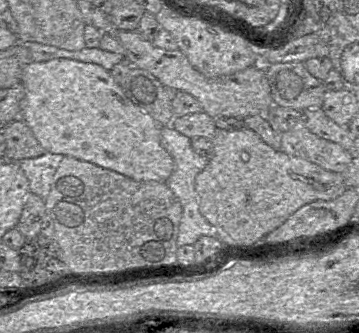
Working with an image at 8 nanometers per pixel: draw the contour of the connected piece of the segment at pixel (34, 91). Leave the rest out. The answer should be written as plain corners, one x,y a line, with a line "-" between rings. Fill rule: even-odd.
57,58
45,62
30,62
22,72
24,98
20,118
47,151
87,161
122,174
135,181
165,183
174,170
174,160
161,144
161,126
124,94
110,71
98,64

